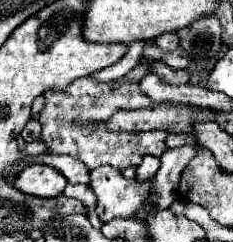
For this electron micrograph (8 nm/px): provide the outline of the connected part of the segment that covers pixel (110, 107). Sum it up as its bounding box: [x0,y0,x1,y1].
[38,76,166,170]

